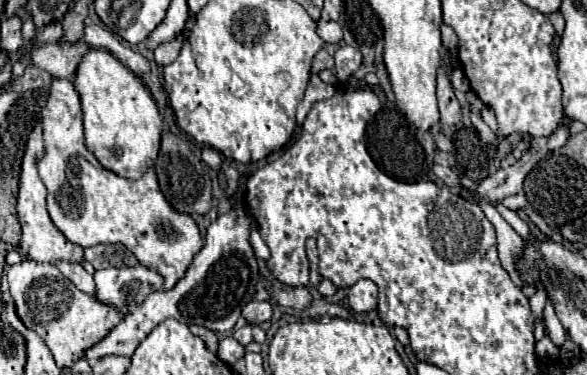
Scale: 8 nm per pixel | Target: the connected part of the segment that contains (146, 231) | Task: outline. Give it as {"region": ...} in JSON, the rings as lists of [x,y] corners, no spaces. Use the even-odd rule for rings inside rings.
{"region":[[[53,81],[45,111],[41,111],[41,125],[45,155],[39,161],[39,175],[47,187],[47,211],[55,227],[71,243],[81,247],[123,243],[141,265],[165,277],[165,289],[173,287],[173,283],[185,275],[185,267],[189,267],[193,255],[203,247],[195,219],[171,207],[153,169],[149,169],[143,179],[129,181],[87,161],[81,103],[73,81]]]}

